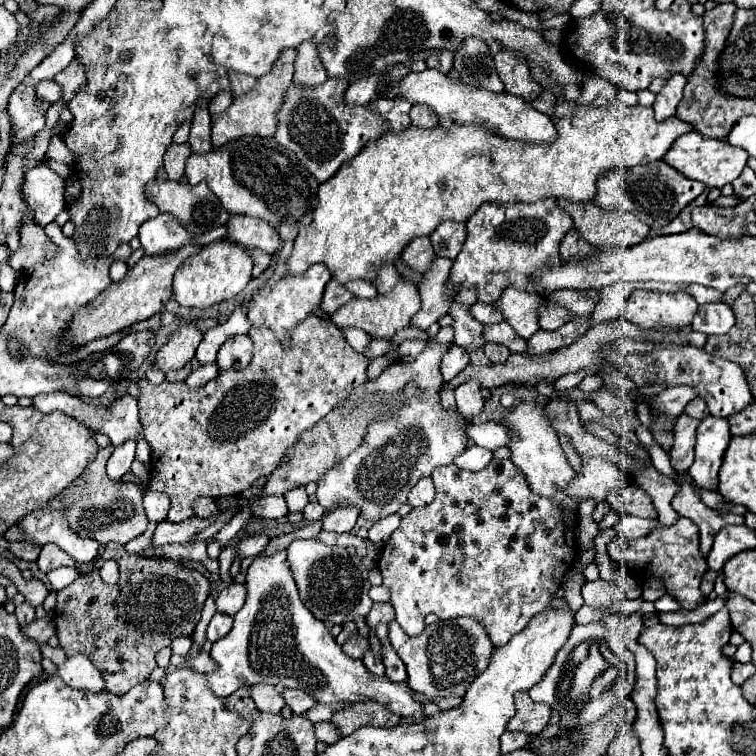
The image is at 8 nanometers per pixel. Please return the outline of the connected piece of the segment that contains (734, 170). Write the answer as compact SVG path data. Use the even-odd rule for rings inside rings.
M690 131L688 135L682 135L672 143L668 153L664 155L664 161L668 161L670 167L678 169L684 177L704 181L706 187L720 189L726 183L732 183L742 173L748 161L748 153L744 153L744 149L736 149L728 145L724 139L708 139L696 131Z

